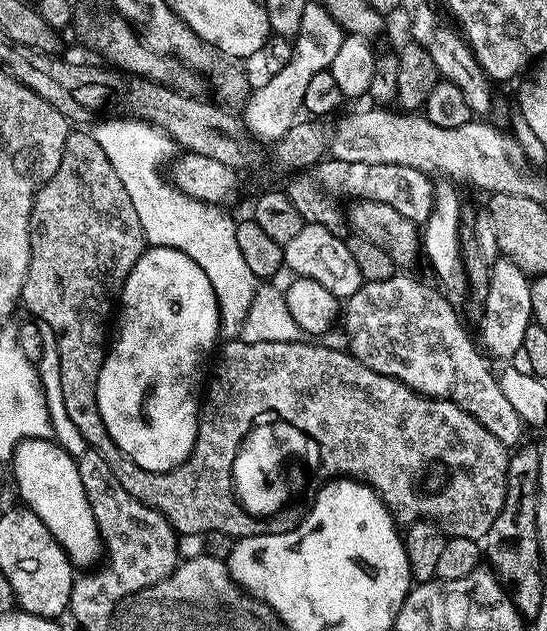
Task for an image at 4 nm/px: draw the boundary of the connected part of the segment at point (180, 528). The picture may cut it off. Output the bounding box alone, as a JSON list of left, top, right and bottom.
[21,130,511,541]

